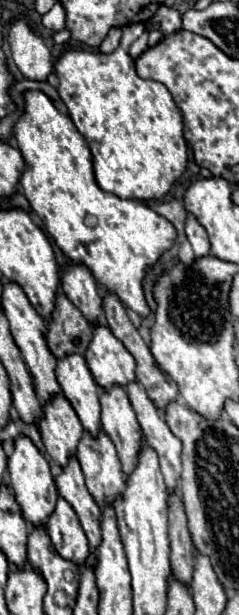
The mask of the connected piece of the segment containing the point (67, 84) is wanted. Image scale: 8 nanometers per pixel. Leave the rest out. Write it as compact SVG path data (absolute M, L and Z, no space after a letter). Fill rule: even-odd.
M144 24L124 26L124 36L120 46L112 54L72 50L66 52L54 66L58 76L58 94L64 100L68 114L78 128L78 132L88 140L92 150L96 182L102 190L112 192L120 198L132 200L160 200L164 198L174 182L186 170L188 144L182 134L182 114L176 108L166 86L154 80L142 80L136 74L134 60L128 54L130 44L144 32Z

